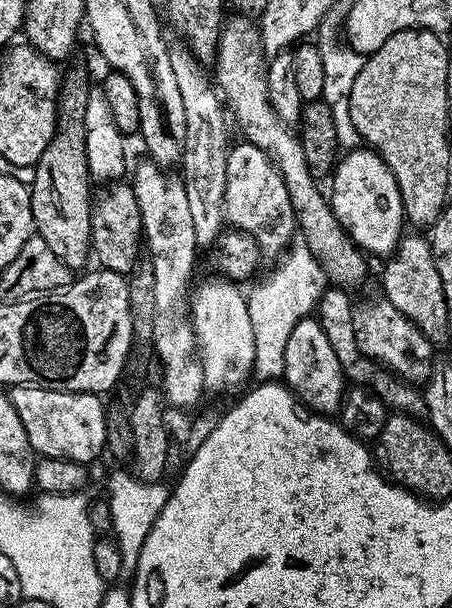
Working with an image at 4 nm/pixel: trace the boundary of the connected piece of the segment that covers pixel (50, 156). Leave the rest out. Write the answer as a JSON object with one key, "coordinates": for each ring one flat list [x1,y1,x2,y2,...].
{"coordinates":[[79,68,66,69,65,75,62,77,59,86,59,121,55,123,55,133,49,142,49,146,45,146,45,154,41,154,41,158,34,164,36,177,33,178,29,185,31,189,31,205,33,206,33,222,35,223,35,232,41,238,45,238,45,243,49,245,49,250,53,250,53,254,57,254,57,258,61,258,61,262,65,262,65,266,72,270,79,270,84,267,87,256,89,260,89,253,91,252,91,205,93,203,93,181,91,178,91,171,89,170,89,162,85,154,85,106,89,102,89,94,93,90,92,85,87,85,87,76]]}

